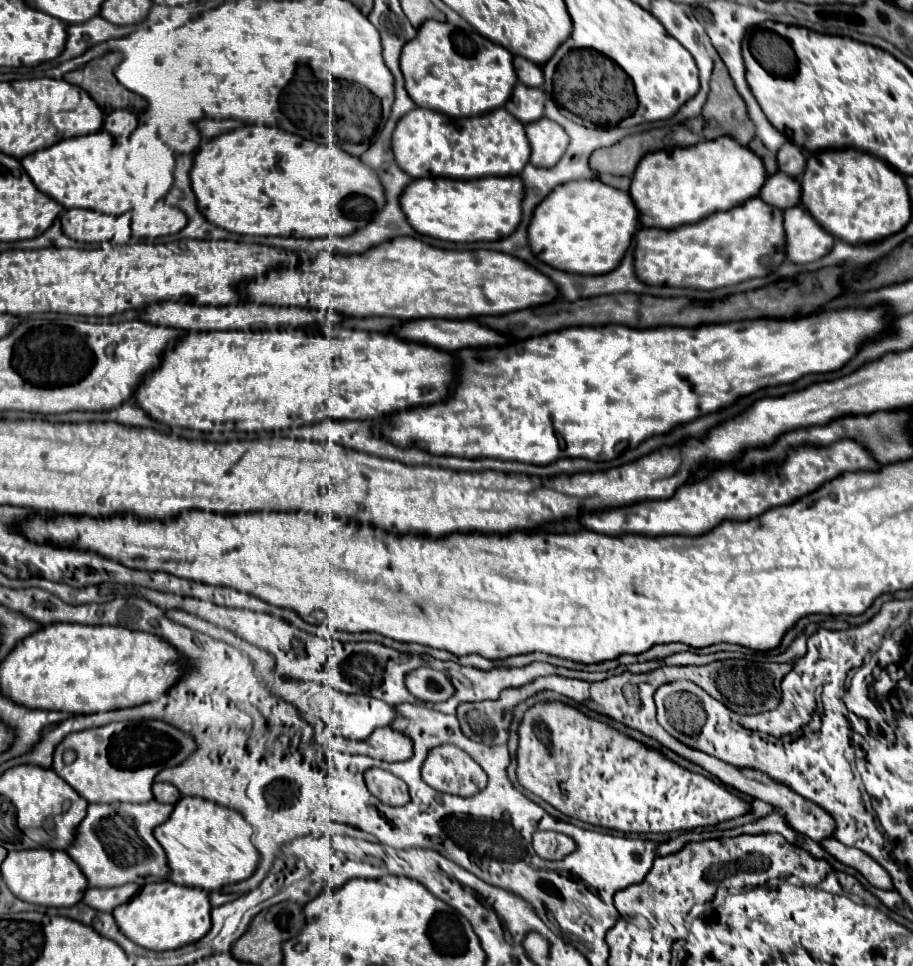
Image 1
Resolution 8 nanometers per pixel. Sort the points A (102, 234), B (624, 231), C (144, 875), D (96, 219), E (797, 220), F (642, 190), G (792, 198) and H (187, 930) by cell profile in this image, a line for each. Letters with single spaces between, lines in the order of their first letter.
A D
B
C
E
F
G
H

